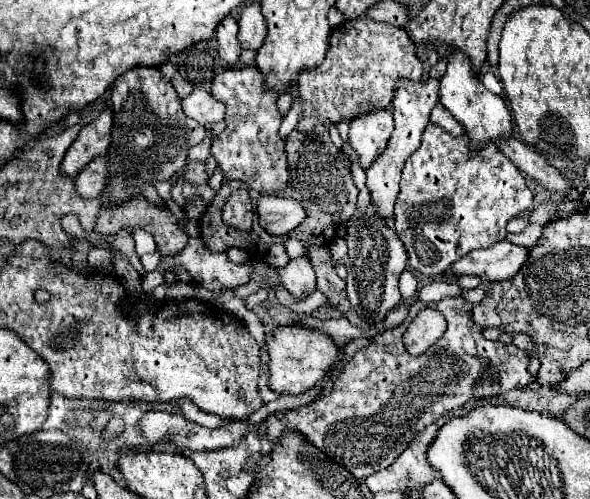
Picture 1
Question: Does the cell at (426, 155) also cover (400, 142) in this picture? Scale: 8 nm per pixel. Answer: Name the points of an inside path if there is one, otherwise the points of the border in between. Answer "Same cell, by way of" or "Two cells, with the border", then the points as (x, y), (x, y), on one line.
Two cells, with the border (393, 216), (394, 205), (400, 192), (403, 166), (407, 158), (414, 154), (417, 148), (420, 148), (423, 132), (430, 121)

